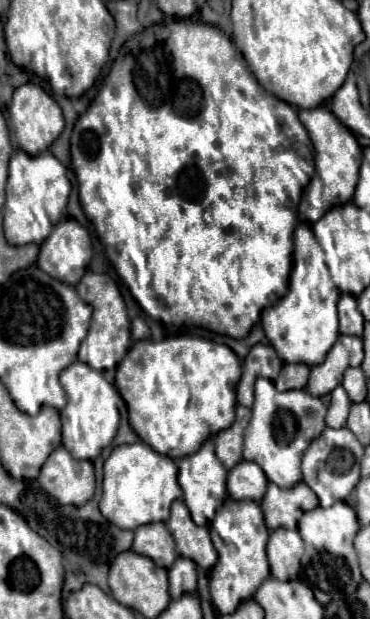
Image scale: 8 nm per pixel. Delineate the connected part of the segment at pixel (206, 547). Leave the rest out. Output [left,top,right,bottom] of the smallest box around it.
[166,499,216,569]

